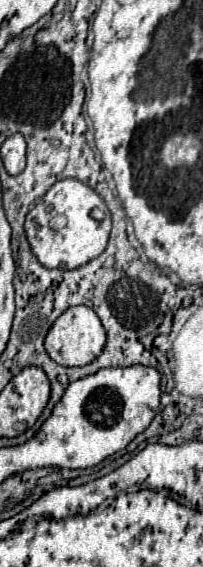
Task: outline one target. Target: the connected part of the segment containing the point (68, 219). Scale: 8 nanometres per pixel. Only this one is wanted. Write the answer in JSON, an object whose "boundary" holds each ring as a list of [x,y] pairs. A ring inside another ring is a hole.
{"boundary":[[[67,178],[55,182],[27,214],[25,232],[33,254],[45,268],[75,270],[105,252],[111,232],[111,216],[103,198],[95,190],[79,180]]]}

